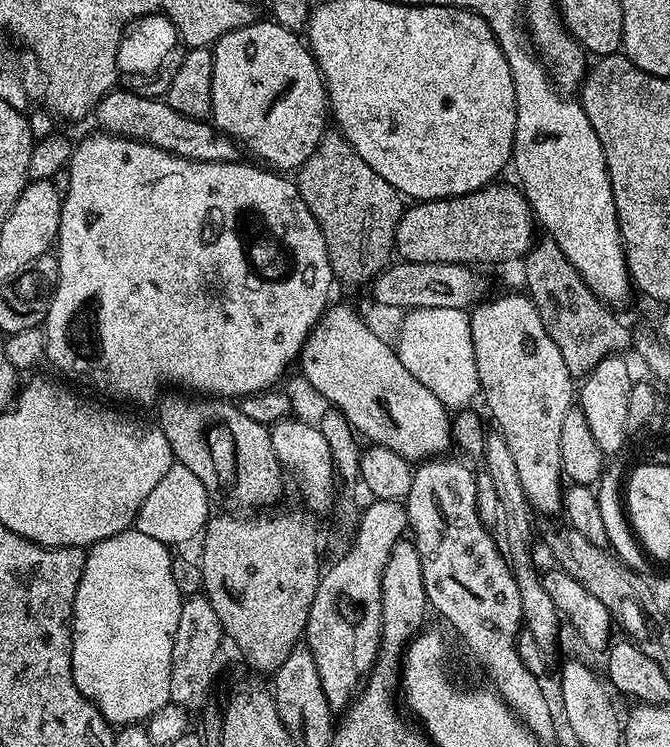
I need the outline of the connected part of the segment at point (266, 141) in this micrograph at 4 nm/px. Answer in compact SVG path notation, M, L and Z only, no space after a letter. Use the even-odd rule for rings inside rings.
M271 18L230 30L212 48L211 123L272 170L298 170L314 154L329 123L328 94L316 59L297 33Z

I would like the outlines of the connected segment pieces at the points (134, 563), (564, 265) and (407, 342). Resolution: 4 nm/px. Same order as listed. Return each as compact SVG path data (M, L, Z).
M130 527L124 532L114 534L110 538L100 540L87 549L84 557L82 578L78 582L78 590L72 607L72 677L78 690L91 702L109 724L123 726L126 724L139 724L147 721L158 710L170 703L170 662L172 661L172 647L174 646L174 630L178 622L180 606L176 596L176 580L172 577L172 556L169 545L158 542L158 538L150 538L147 534L136 531Z
M550 238L533 243L527 256L523 257L524 280L528 283L526 295L540 309L542 326L550 338L554 338L554 346L562 354L562 362L566 362L566 370L574 378L583 378L591 374L598 361L605 356L624 354L633 347L633 333L627 328L609 305L603 304L589 290L586 282L574 270L572 263L558 250L558 246Z
M414 308L403 313L399 333L394 340L394 347L402 366L441 400L449 410L467 409L472 399L481 395L478 382L478 366L474 362L474 342L470 334L469 313L462 308Z

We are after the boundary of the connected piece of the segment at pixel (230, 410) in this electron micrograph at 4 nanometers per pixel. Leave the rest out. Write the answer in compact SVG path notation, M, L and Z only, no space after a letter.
M188 398L192 400L168 400L160 408L158 427L166 434L170 442L175 463L186 466L198 482L202 482L205 493L216 504L224 504L228 510L268 510L279 498L283 488L285 473L274 454L274 442L269 425L259 424L246 418L242 410L228 398Z

